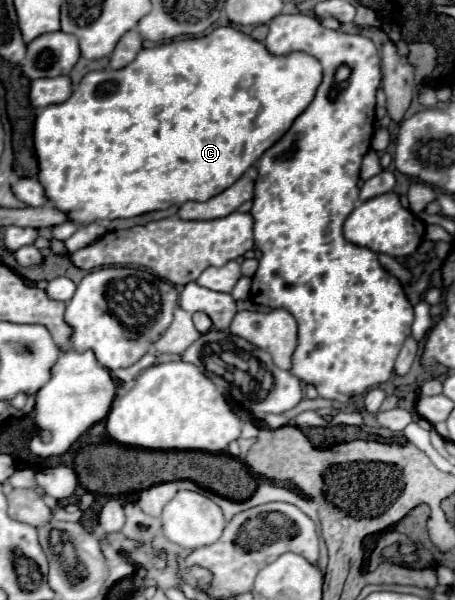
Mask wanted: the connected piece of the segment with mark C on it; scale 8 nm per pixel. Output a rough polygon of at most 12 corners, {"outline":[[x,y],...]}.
{"outline":[[232,26],[88,72],[34,122],[68,220],[204,202],[322,66]]}

